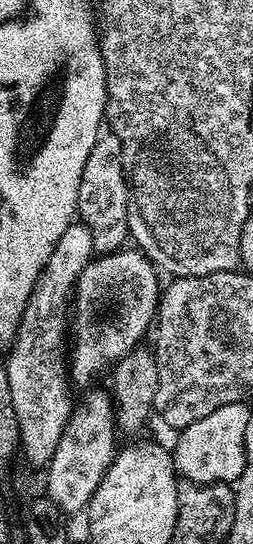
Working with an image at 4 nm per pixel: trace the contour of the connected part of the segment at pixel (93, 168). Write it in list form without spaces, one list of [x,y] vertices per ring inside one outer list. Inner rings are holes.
[[[112,131],[102,132],[95,147],[91,147],[91,155],[87,155],[87,167],[83,167],[83,179],[79,183],[77,212],[80,224],[91,231],[94,254],[116,253],[126,244],[129,217],[131,221],[131,198],[121,144]]]

